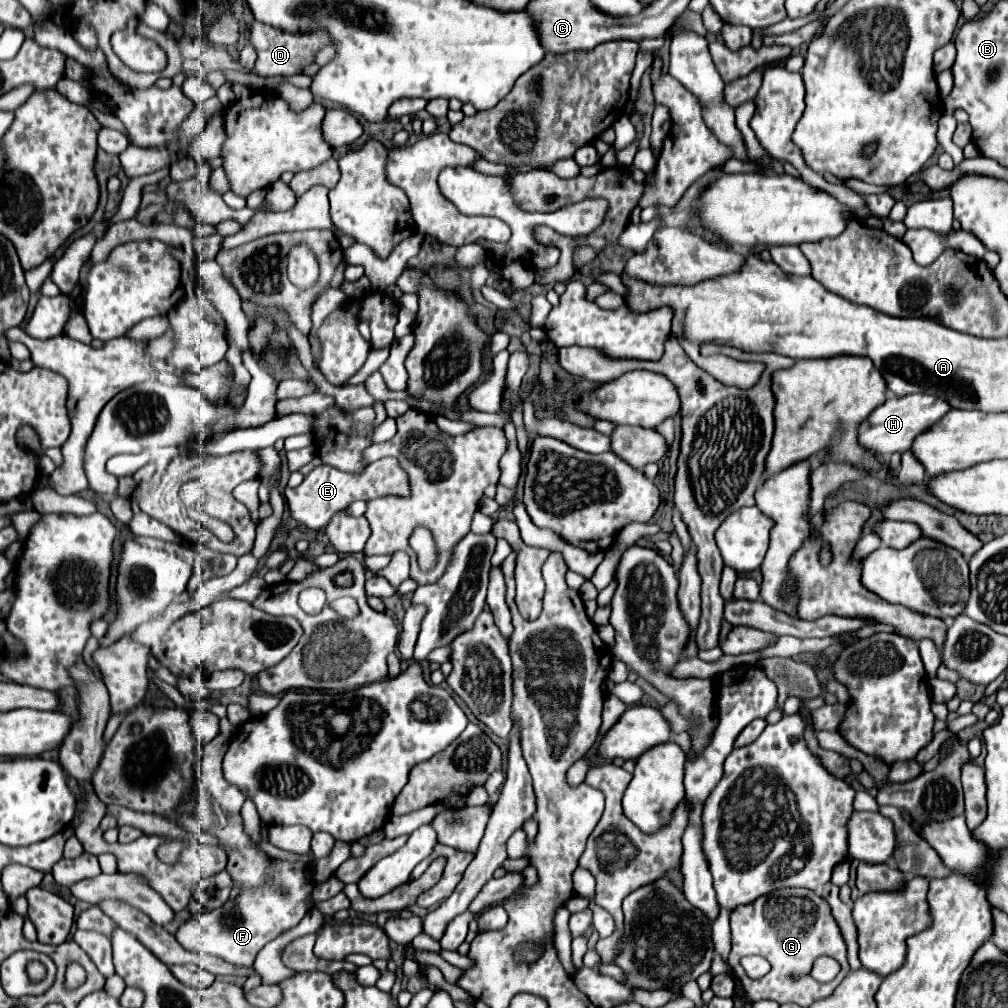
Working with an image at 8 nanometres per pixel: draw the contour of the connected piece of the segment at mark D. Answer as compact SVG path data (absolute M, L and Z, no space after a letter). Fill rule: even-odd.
M252 22L248 40L258 54L256 66L252 68L252 74L256 74L256 76L292 76L302 66L312 62L314 52L318 52L320 48L324 48L328 44L328 36L324 32L312 32L310 36L298 36L298 34L286 34L278 28L272 28L262 22Z

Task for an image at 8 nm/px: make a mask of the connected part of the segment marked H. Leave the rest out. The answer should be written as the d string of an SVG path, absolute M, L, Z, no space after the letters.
M904 396L904 398L888 398L876 412L872 412L860 426L860 444L870 448L876 454L890 456L894 452L906 452L912 448L912 440L920 436L920 432L926 432L944 412L952 410L950 404L944 404L944 400L934 396Z

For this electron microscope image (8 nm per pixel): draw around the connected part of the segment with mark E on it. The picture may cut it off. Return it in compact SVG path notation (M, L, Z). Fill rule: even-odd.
M388 457L368 464L364 472L358 474L348 474L326 464L316 466L300 486L286 488L284 496L288 500L288 508L294 520L298 520L310 530L322 530L328 526L328 522L336 512L344 510L348 504L356 500L372 500L380 496L410 496L410 488L408 488L408 474L400 468L396 458Z

